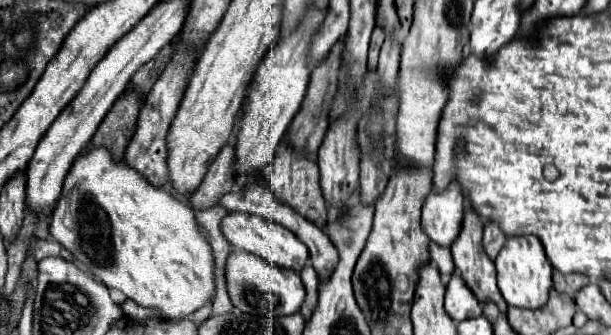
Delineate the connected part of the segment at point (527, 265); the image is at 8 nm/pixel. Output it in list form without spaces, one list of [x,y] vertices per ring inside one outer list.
[[[509,236],[503,250],[495,258],[495,266],[497,266],[499,290],[509,306],[535,310],[547,302],[549,290],[553,286],[553,280],[551,280],[553,266],[547,260],[543,244],[537,236]]]

